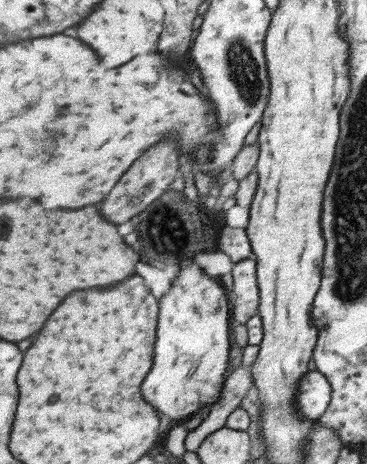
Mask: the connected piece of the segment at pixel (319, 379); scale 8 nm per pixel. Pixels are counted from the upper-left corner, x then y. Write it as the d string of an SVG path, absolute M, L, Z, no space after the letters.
M314 368L306 372L297 382L298 393L294 403L297 413L303 419L320 419L331 401L331 384L323 373Z

